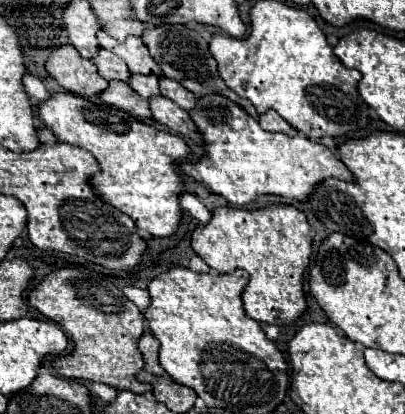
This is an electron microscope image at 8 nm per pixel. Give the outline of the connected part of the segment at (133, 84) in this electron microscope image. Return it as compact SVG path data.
M132 76L130 78L130 88L136 90L140 96L144 98L150 98L150 96L160 96L160 88L158 88L158 80L154 76Z

